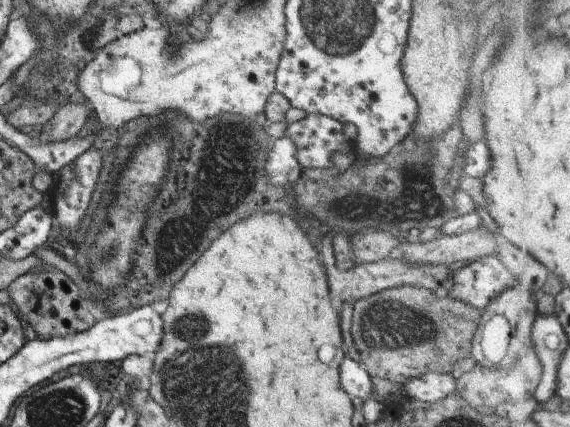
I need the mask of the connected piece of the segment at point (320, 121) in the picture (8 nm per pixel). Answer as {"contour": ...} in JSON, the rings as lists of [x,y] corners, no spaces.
{"contour":[[[309,113],[306,118],[291,123],[286,135],[291,137],[296,144],[297,160],[304,169],[331,169],[333,164],[333,154],[339,150],[354,152],[349,150],[347,140],[343,135],[343,124],[327,115]]]}

